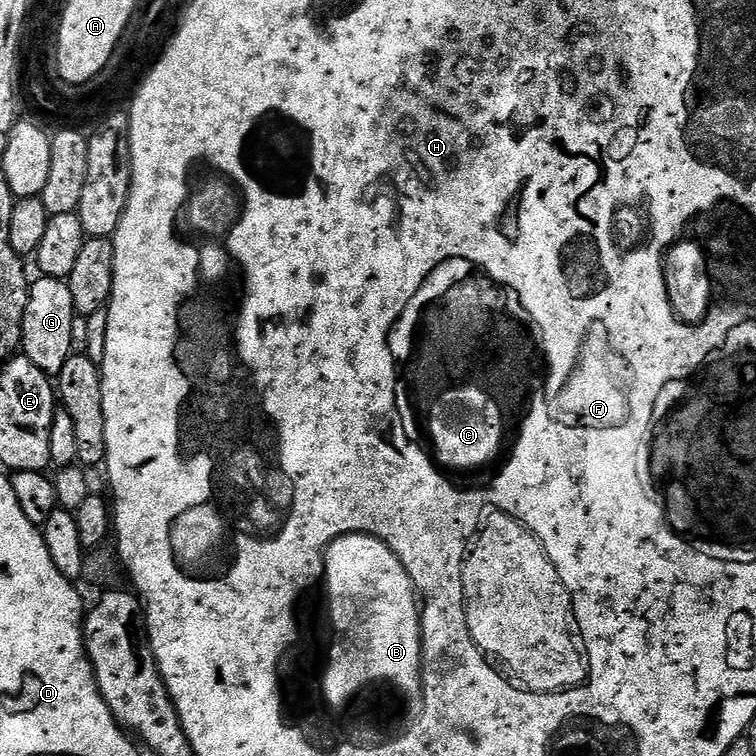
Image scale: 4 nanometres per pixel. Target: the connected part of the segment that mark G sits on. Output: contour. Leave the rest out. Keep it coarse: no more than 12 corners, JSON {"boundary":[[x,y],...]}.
{"boundary":[[63,279],[35,281],[23,355],[59,377],[74,354],[78,313]]}

